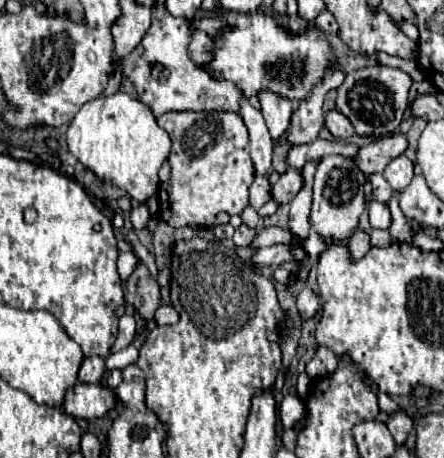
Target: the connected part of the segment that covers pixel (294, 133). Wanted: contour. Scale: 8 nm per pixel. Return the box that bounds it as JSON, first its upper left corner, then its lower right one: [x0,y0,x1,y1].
[287,71,343,145]

